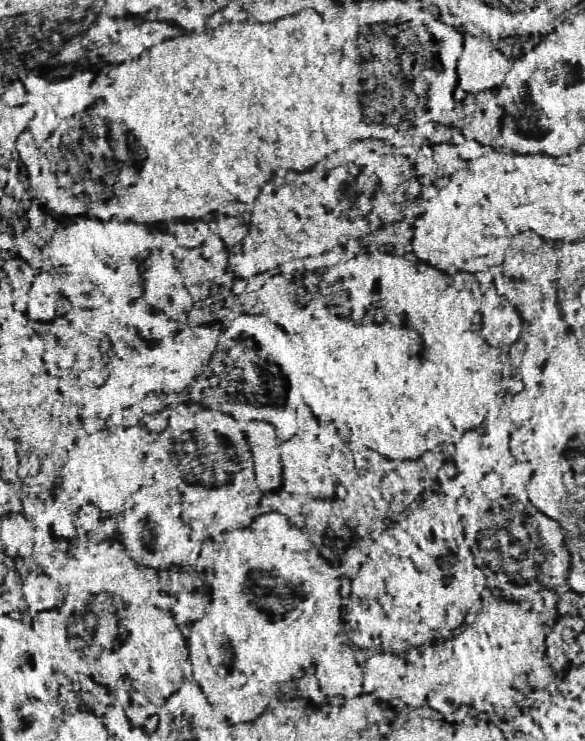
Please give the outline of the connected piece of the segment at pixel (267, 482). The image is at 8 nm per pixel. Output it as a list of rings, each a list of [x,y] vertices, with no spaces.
[[[263,420],[251,422],[247,428],[249,452],[253,454],[257,484],[263,492],[279,492],[283,484],[279,452],[277,452],[277,436],[275,428]]]

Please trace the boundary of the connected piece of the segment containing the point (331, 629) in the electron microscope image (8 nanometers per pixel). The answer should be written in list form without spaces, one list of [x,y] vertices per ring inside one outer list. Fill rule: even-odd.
[[[275,510],[261,512],[255,518],[251,528],[229,530],[223,536],[221,550],[217,552],[217,558],[215,558],[213,596],[207,604],[205,616],[187,632],[187,660],[191,664],[195,682],[201,686],[201,690],[205,690],[205,694],[209,694],[209,702],[213,702],[213,706],[217,706],[217,712],[229,724],[243,724],[243,722],[257,720],[269,708],[269,704],[273,700],[277,700],[295,680],[299,680],[313,666],[315,654],[327,644],[327,640],[341,634],[341,612],[343,612],[343,606],[345,606],[345,596],[341,594],[341,582],[343,582],[341,580],[341,564],[335,562],[335,560],[327,560],[323,554],[319,554],[319,550],[313,544],[313,538],[309,536],[309,532],[291,526],[281,512],[275,512]]]

